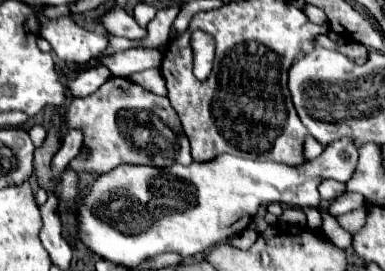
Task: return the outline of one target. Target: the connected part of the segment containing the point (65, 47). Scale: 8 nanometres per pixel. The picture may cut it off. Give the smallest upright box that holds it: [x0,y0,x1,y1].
[40,17,108,63]

